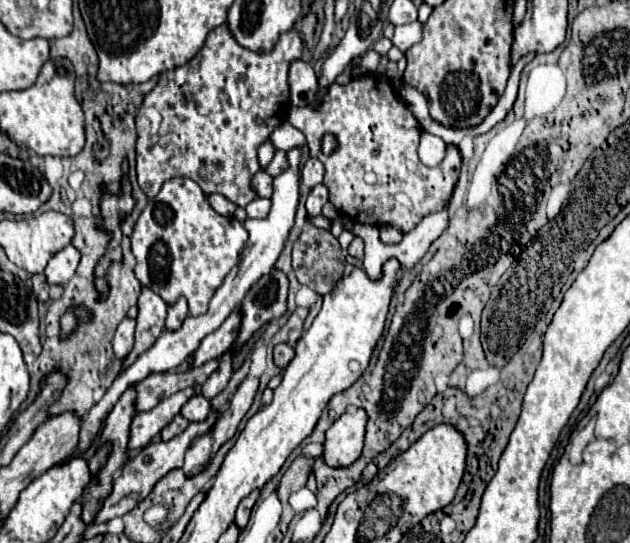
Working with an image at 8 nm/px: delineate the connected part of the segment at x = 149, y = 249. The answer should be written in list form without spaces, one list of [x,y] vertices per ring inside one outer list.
[[[171,178],[137,218],[131,236],[131,248],[137,260],[135,276],[143,288],[153,288],[167,306],[181,296],[187,298],[189,316],[199,316],[207,312],[213,292],[237,264],[245,240],[247,232],[243,224],[237,218],[217,214],[193,180]]]

